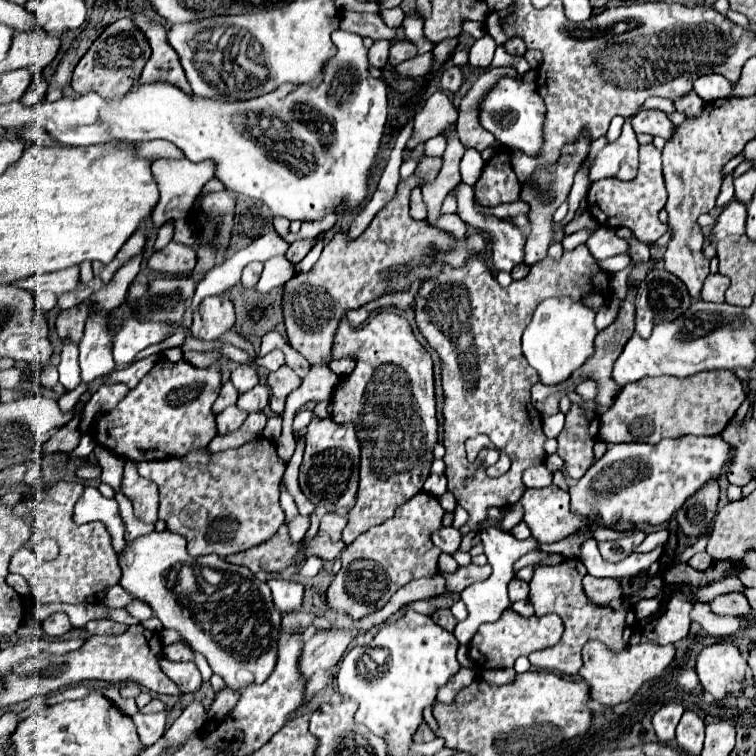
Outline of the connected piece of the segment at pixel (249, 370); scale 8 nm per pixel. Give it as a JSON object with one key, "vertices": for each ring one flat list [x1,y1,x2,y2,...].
{"vertices":[[241,364,231,372,231,382,239,392,247,392,255,384,259,384,259,374,251,364]]}

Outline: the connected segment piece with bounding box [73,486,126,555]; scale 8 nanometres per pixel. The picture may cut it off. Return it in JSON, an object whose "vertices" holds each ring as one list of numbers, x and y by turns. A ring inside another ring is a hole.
{"vertices":[[83,488,81,498,75,504,73,510,73,520,77,524,87,524,87,522,103,522,109,530,112,538,112,545,117,554,121,554,126,546,125,526,119,516,119,508,113,498,105,498,97,488]]}

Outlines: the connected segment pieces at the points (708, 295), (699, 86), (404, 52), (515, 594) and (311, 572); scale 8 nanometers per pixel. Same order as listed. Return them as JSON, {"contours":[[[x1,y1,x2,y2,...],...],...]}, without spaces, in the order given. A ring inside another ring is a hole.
{"contours":[[[709,274,703,288,701,288,701,300,723,302,725,290,727,290,727,278,723,274]],[[705,74,697,78,693,84,693,90,705,102,733,96,733,84,725,76,719,76,719,74]],[[397,40,389,50,389,64,397,66,409,58,415,58,415,56,417,56,417,48,413,44,409,44,407,40]],[[513,578,511,584,509,584,509,600,511,602,517,602,517,600,525,600,529,594,529,584,519,580,519,578]],[[311,556,311,558,307,558,305,564,301,566,299,574,301,574,301,576,307,576,307,578,313,578,313,576,317,576,317,572,321,570,321,566,323,566,323,560,317,558,317,556]]]}

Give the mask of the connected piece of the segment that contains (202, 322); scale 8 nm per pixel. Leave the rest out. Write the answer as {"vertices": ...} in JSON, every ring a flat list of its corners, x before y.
{"vertices":[[227,294,207,296,193,312,191,332,199,340,215,340,235,324,233,302]]}

